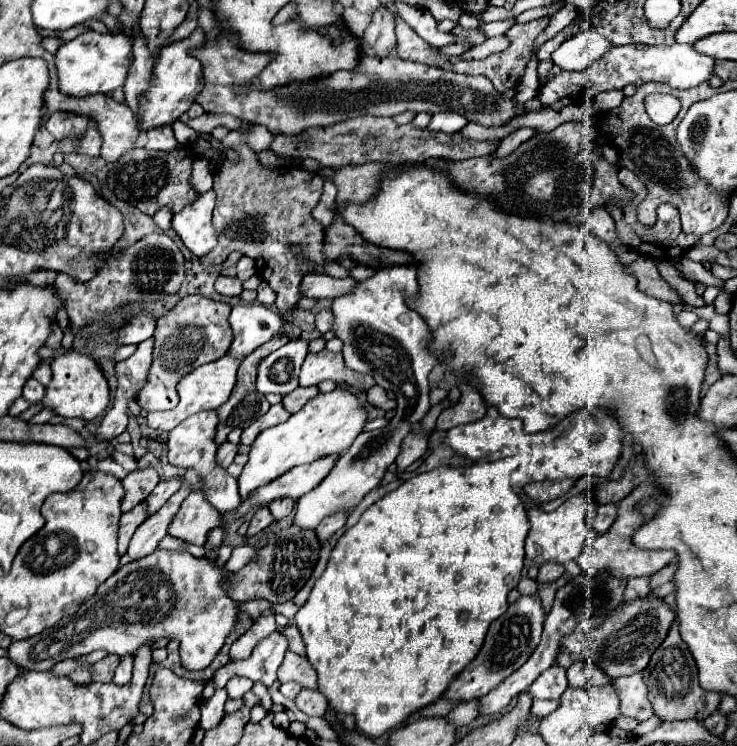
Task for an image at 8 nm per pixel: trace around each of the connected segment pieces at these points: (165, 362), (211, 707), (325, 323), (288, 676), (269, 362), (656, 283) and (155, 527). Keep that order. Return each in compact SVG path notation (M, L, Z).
M191 294L191 296L181 298L173 310L169 310L165 316L161 316L161 318L157 320L157 328L155 328L155 334L153 334L153 338L155 338L153 366L151 366L151 372L149 372L147 384L143 386L143 390L141 390L141 392L139 392L139 396L137 396L137 404L139 404L139 406L145 410L145 412L155 412L155 410L171 410L171 408L175 408L175 404L179 402L179 394L177 394L177 384L179 384L179 380L181 380L181 378L183 378L187 372L191 372L191 370L195 370L195 368L199 368L199 366L203 366L203 364L211 362L211 360L217 360L217 358L221 358L221 356L225 356L225 354L229 352L229 348L231 348L231 326L227 324L227 316L231 314L231 310L233 310L233 308L231 308L231 304L227 304L227 302L217 302L217 300L205 298L205 296L201 296L201 294Z
M223 688L223 690L215 690L213 698L205 700L201 704L201 722L199 722L201 730L211 730L223 720L225 710L221 710L221 708L225 706L225 700L227 700L227 692Z
M322 310L316 315L315 325L316 329L322 334L330 331L334 321L334 316L331 311Z
M287 652L283 664L279 666L279 680L281 682L299 682L305 688L317 688L317 674L311 668L311 662L305 656Z
M289 340L271 352L257 370L257 390L261 394L289 394L299 386L299 368L307 356L305 340Z
M639 256L635 262L625 264L627 272L637 278L637 288L649 296L655 296L665 302L681 302L675 290L669 288L669 284L661 278L655 262L649 256Z
M183 486L181 490L177 490L177 492L159 508L159 512L151 514L151 516L137 528L137 532L135 532L133 538L131 538L131 544L129 544L127 554L121 556L121 566L127 564L127 562L131 562L131 560L137 560L137 558L141 558L141 556L151 554L151 552L157 548L159 540L165 538L167 528L169 528L171 520L175 518L175 512L179 512L181 500L187 498L191 492L193 492L191 486Z

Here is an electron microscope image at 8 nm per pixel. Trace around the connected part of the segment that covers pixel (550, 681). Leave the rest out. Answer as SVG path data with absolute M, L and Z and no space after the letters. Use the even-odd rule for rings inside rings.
M555 664L549 670L541 672L537 680L527 688L533 700L559 700L561 694L567 690L567 668Z

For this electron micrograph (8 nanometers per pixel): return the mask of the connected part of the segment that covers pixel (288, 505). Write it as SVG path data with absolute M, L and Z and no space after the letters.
M279 498L279 500L273 500L269 504L269 510L275 516L275 520L281 520L281 518L289 516L293 512L293 508L295 508L295 500L293 498Z

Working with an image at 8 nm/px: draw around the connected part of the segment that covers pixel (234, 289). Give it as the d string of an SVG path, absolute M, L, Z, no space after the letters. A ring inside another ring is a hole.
M217 276L215 280L215 290L223 296L239 296L243 292L241 280L237 276Z

